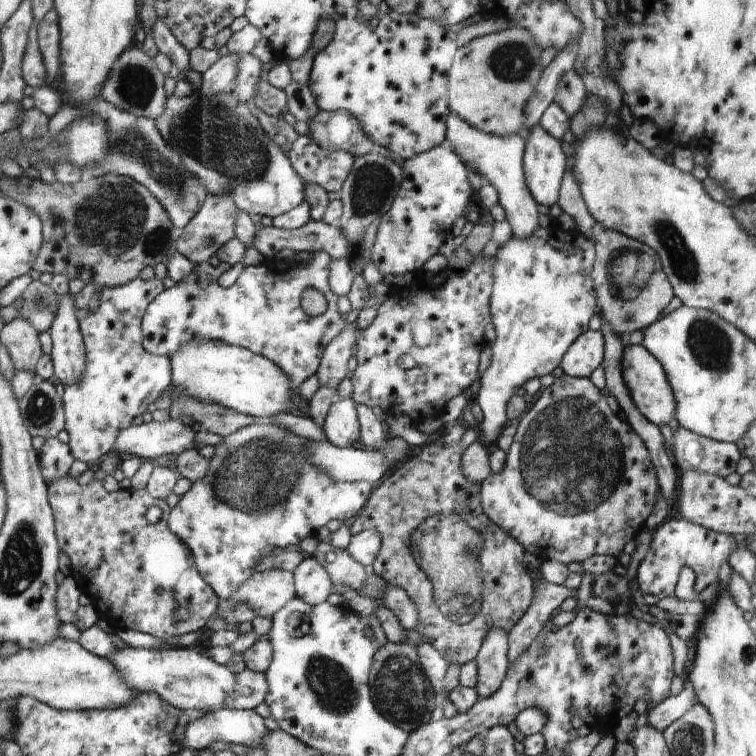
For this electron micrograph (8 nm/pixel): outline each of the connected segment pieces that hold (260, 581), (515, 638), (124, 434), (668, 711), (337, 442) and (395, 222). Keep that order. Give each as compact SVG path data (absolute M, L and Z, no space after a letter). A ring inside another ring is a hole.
M272 569L269 571L257 570L250 580L240 586L240 590L234 592L234 595L230 595L228 600L233 602L233 608L238 603L248 603L255 612L255 616L271 617L294 598L296 598L296 586L293 572Z
M540 580L536 598L524 614L524 618L508 633L508 660L510 664L532 644L532 640L543 630L544 624L560 610L566 598L576 596L575 589Z
M170 419L166 422L151 421L139 426L130 425L117 436L112 450L118 454L134 455L146 461L159 456L179 455L188 449L199 446L194 440L196 432L181 420Z
M686 682L683 685L683 690L678 695L664 699L650 712L648 711L647 725L663 732L667 726L678 720L689 708L692 708L694 703L698 703L697 694L693 689L693 684Z
M337 398L326 415L323 431L335 447L354 447L358 442L357 403L352 398Z
M440 145L401 162L404 182L389 212L381 217L370 260L384 274L406 274L425 266L428 258L434 258L446 236L450 234L454 220L462 216L472 184L468 166L452 148Z

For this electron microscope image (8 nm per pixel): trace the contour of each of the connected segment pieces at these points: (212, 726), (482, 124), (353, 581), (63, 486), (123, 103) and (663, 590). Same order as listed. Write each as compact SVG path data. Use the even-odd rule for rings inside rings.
M218 708L214 711L202 713L200 717L188 723L183 735L184 746L194 752L209 748L215 742L228 742L232 744L242 744L247 748L260 748L264 742L264 736L268 736L270 730L264 723L264 718L257 714L255 710L234 710L230 708Z
M520 27L502 29L483 37L472 39L468 44L460 46L448 70L449 108L462 120L484 132L498 136L513 135L524 128L525 108L536 91L545 66L542 66L544 50L537 44L532 33Z
M318 541L312 557L326 569L333 588L344 584L360 594L367 579L365 567L358 564L347 550L334 548L329 542Z
M70 475L60 477L48 483L47 493L56 520L57 540L61 545L61 550L67 554L71 562L73 574L81 578L83 583L86 584L85 600L89 600L91 604L95 605L98 620L111 624L114 632L132 629L166 641L174 637L180 637L180 634L186 634L186 632L192 633L200 630L214 616L216 604L218 604L218 596L216 596L212 586L198 572L193 552L190 552L189 547L169 528L168 522L171 508L168 507L165 499L155 499L149 492L146 492L145 488L142 490L134 490L132 488L119 489L109 493L104 489L102 482L96 480L96 477L91 479L86 485L79 485L76 479ZM151 506L158 506L162 510L162 516L155 524L151 524L145 517L148 508Z
M135 46L124 52L112 68L108 80L105 82L101 98L110 104L122 108L123 111L133 113L137 117L146 117L156 122L162 116L168 97L164 91L163 75L154 59L147 56L140 46Z
M665 519L652 532L651 545L646 557L638 567L636 580L643 594L651 594L663 599L674 595L678 575L684 566L692 568L696 575L694 590L699 593L718 578L718 570L724 560L730 560L738 547L746 547L745 542L736 544L726 533L718 534L702 525L694 524L686 519Z

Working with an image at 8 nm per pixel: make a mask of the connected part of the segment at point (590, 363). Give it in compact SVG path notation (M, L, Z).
M586 330L572 344L562 357L562 370L576 378L589 377L602 360L605 337L601 331Z

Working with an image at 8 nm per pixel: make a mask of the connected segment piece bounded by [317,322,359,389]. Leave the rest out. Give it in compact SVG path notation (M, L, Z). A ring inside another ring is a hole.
M348 323L344 332L341 332L329 346L326 347L325 356L321 360L321 368L317 372L319 386L336 389L338 384L350 375L347 370L348 360L352 354L352 346L358 333L357 324Z

